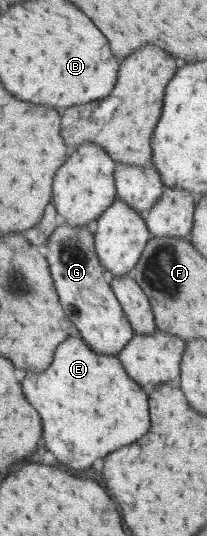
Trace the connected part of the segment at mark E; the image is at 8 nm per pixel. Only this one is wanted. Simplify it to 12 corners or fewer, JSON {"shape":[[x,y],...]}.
{"shape":[[74,327],[25,375],[47,451],[77,471],[149,431],[147,395]]}

